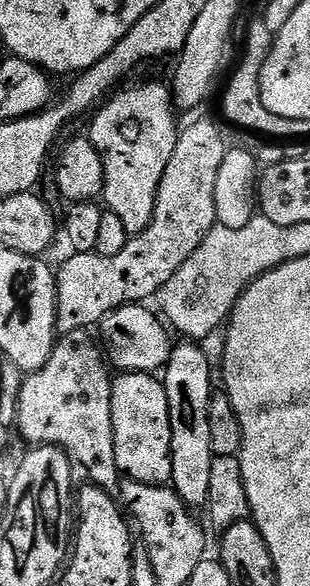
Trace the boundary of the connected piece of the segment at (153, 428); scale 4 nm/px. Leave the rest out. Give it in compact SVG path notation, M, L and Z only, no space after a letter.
M124 372L113 379L112 429L116 468L124 471L127 479L157 486L171 485L174 462L171 460L170 406L167 390L155 375Z

